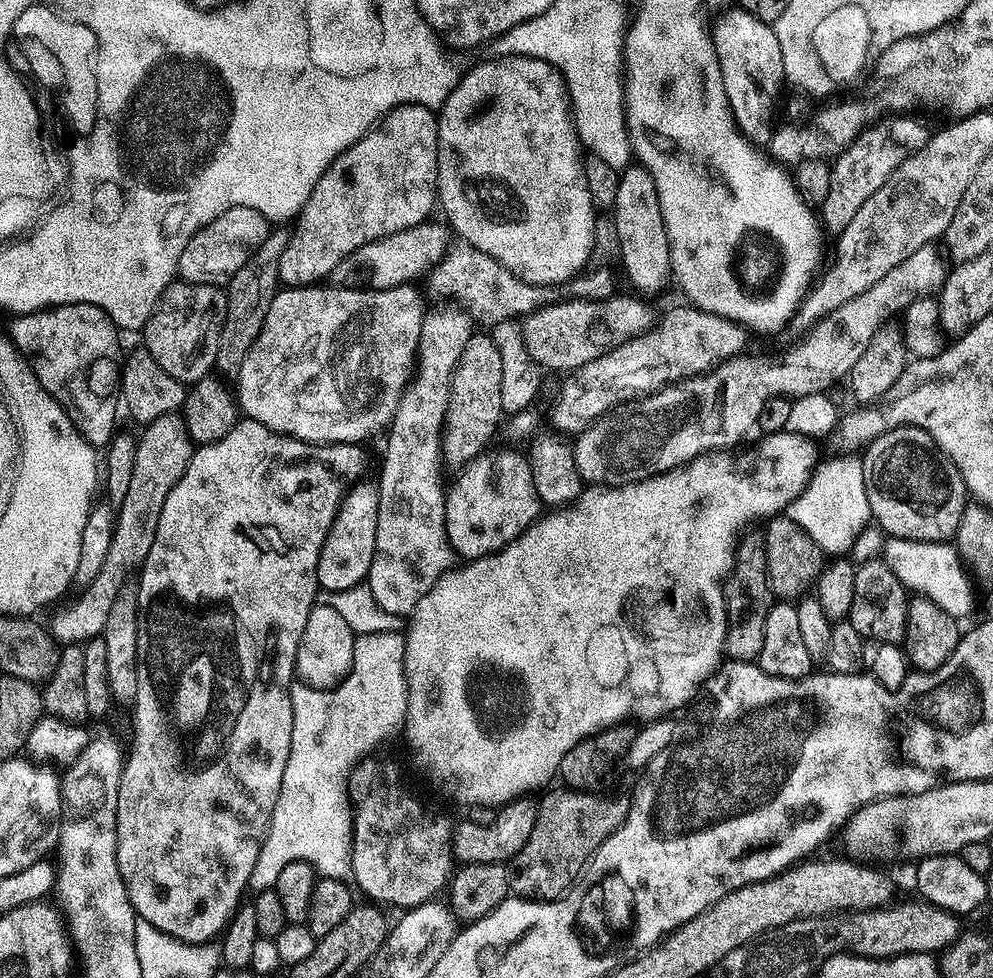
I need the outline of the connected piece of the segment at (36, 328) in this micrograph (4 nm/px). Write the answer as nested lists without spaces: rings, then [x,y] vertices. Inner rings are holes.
[[[58,304],[17,315],[13,320],[16,321],[10,331],[12,344],[28,359],[28,365],[34,370],[38,382],[42,382],[47,392],[63,406],[89,444],[107,445],[118,428],[118,396],[114,389],[121,369],[116,367],[103,372],[100,368],[92,368],[88,360],[121,359],[120,340],[116,337],[118,329],[111,318],[93,304]]]

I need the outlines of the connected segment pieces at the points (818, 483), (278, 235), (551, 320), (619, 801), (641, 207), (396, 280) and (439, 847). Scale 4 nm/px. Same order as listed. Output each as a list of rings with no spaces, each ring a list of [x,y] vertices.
[[[857,455],[821,459],[802,494],[788,504],[784,514],[803,528],[825,555],[842,556],[849,553],[858,534],[869,527],[872,520],[866,496],[863,459]]]
[[[273,227],[255,254],[248,259],[246,266],[242,266],[242,270],[238,270],[238,274],[234,274],[234,278],[228,280],[226,322],[222,322],[222,334],[218,337],[215,366],[215,371],[221,377],[235,378],[240,375],[240,367],[250,346],[254,346],[258,334],[262,334],[262,322],[266,322],[266,314],[270,314],[270,302],[274,302],[281,287],[278,262],[282,262],[282,250],[286,250],[291,237],[292,233],[287,227]]]
[[[617,294],[609,300],[570,298],[561,302],[545,305],[522,320],[526,348],[530,350],[532,360],[547,371],[549,368],[559,374],[570,373],[578,366],[586,366],[586,362],[594,362],[594,358],[602,358],[604,354],[610,354],[618,346],[654,328],[651,310],[636,296]]]
[[[560,786],[557,792],[545,791],[544,797],[539,797],[536,809],[538,818],[534,818],[534,830],[530,833],[526,846],[518,850],[518,854],[510,861],[508,887],[511,895],[525,900],[558,900],[573,884],[576,878],[592,859],[593,854],[626,822],[626,814],[632,805],[631,799],[625,796],[599,796],[596,790],[573,790],[567,786]]]
[[[629,166],[620,172],[614,215],[620,243],[618,260],[624,263],[625,274],[636,287],[646,292],[656,291],[670,280],[672,259],[662,206],[658,202],[658,190],[654,186],[654,178],[650,178],[642,166]]]
[[[429,218],[423,224],[410,226],[398,234],[362,246],[332,271],[331,283],[342,288],[397,288],[403,284],[423,281],[448,256],[448,243],[454,240],[447,223],[435,224],[434,221]]]
[[[365,758],[348,773],[348,799],[350,801],[350,813],[352,815],[352,871],[351,879],[356,879],[355,887],[365,892],[369,901],[375,902],[377,905],[393,904],[399,910],[407,910],[417,908],[419,904],[427,904],[435,901],[436,896],[447,889],[454,871],[454,821],[444,812],[431,812],[422,801],[416,796],[408,793],[408,788],[404,785],[404,780],[400,777],[400,768],[392,760],[372,760],[373,758]]]

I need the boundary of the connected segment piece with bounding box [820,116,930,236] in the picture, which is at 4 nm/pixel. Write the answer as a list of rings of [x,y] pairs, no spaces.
[[[890,116],[865,127],[854,142],[845,145],[831,165],[828,194],[820,203],[823,229],[832,233],[832,236],[839,236],[854,215],[858,214],[858,209],[867,198],[885,185],[887,178],[890,178],[890,174],[905,161],[906,157],[924,148],[929,137],[929,130],[910,116]]]

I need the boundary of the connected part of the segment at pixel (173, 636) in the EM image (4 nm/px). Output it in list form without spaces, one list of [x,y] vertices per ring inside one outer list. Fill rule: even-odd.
[[[244,418],[218,442],[199,445],[174,490],[166,494],[166,506],[162,506],[162,518],[158,518],[158,534],[154,534],[150,554],[146,554],[138,569],[140,585],[134,591],[138,618],[136,659],[146,677],[147,687],[148,684],[152,687],[152,696],[160,704],[150,705],[149,713],[142,713],[140,720],[134,724],[132,750],[130,748],[127,751],[118,786],[116,853],[118,870],[122,874],[122,882],[126,882],[126,890],[137,917],[150,922],[150,926],[162,930],[162,934],[168,934],[175,940],[186,944],[215,941],[245,899],[244,887],[249,887],[254,862],[258,862],[258,854],[268,836],[274,806],[282,790],[282,774],[286,774],[286,758],[290,758],[290,734],[294,730],[292,686],[296,655],[302,630],[306,630],[306,618],[310,618],[310,610],[318,600],[318,554],[322,554],[322,542],[326,542],[326,534],[338,514],[341,500],[354,484],[365,479],[368,456],[362,449],[360,444],[307,444],[304,440],[282,436],[260,422]],[[210,700],[213,704],[208,708]]]

